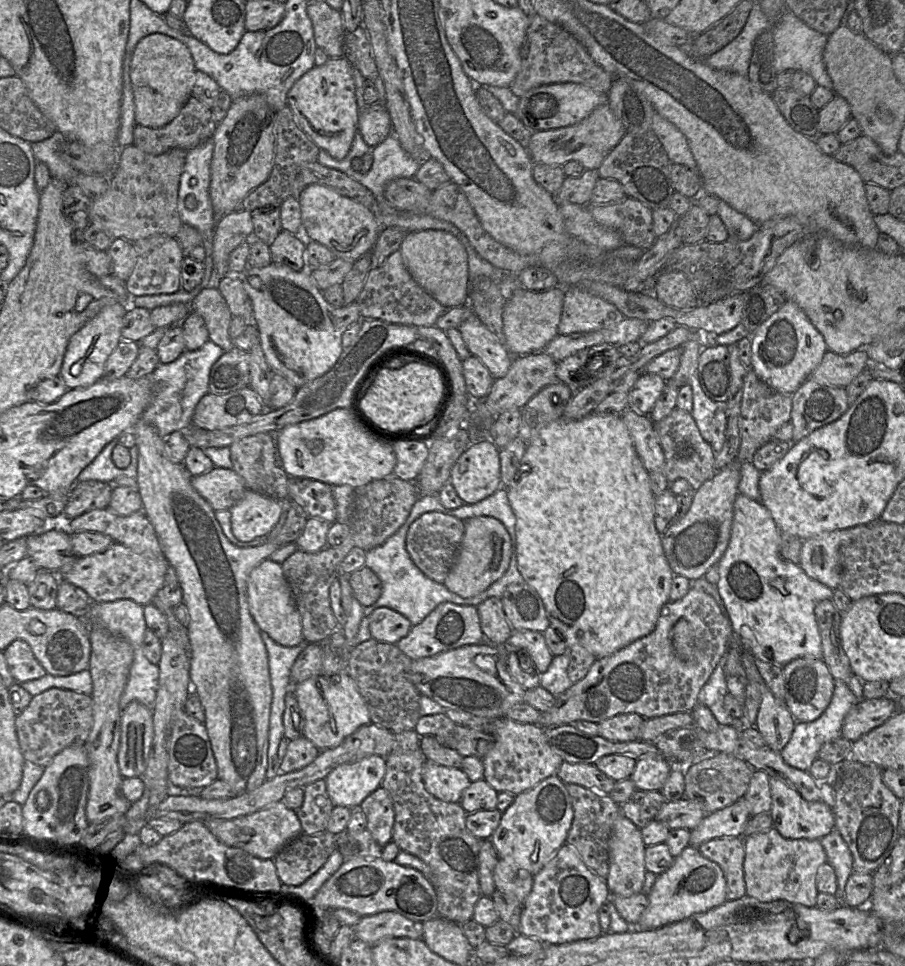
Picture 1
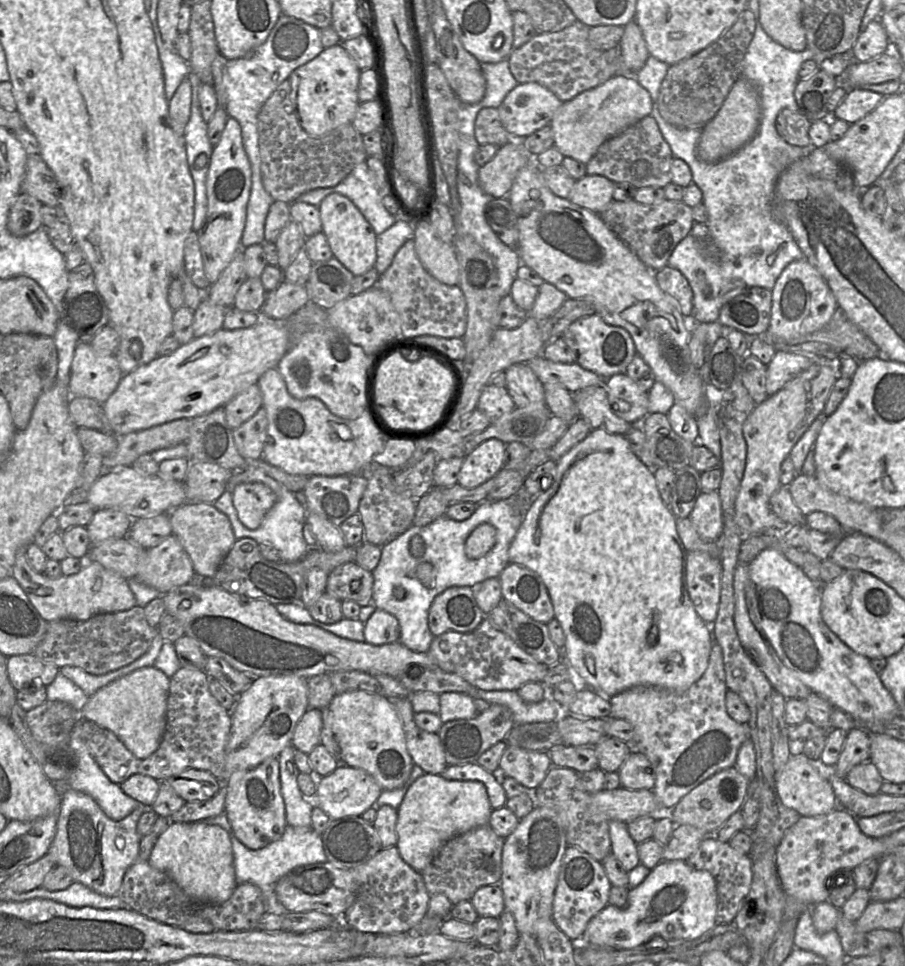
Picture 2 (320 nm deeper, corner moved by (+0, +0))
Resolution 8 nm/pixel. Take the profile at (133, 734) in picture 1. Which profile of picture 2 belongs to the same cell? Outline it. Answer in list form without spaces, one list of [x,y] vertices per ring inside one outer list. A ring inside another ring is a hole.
[[[154,665],[135,670],[100,688],[81,710],[85,719],[113,732],[137,758],[146,759],[159,747],[166,727],[170,678]]]

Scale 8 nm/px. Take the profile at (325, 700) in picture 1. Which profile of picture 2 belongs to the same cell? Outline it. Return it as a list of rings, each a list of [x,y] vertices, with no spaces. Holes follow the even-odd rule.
[[[349,691],[335,695],[328,710],[344,765],[363,769],[375,779],[382,790],[400,788],[406,783],[414,762],[407,751],[406,735],[391,700],[381,693]]]

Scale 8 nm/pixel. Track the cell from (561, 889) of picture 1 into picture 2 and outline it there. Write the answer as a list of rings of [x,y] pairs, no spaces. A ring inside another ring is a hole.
[[[567,846],[554,892],[552,919],[573,942],[582,940],[589,921],[608,905],[612,885],[602,863],[575,846]]]

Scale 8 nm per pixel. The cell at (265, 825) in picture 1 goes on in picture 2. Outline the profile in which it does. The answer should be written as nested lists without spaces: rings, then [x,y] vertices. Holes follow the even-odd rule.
[[[70,788],[61,796],[56,834],[47,855],[54,864],[66,867],[75,882],[105,896],[117,895],[126,871],[139,857],[137,823],[149,808],[141,805],[125,818],[113,820],[91,796]]]

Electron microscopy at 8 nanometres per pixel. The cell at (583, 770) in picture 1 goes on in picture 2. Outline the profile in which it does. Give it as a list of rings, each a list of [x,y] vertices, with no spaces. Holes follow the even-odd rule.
[[[560,744],[548,751],[552,766],[565,767],[576,772],[587,772],[598,768],[594,746],[572,746]]]

